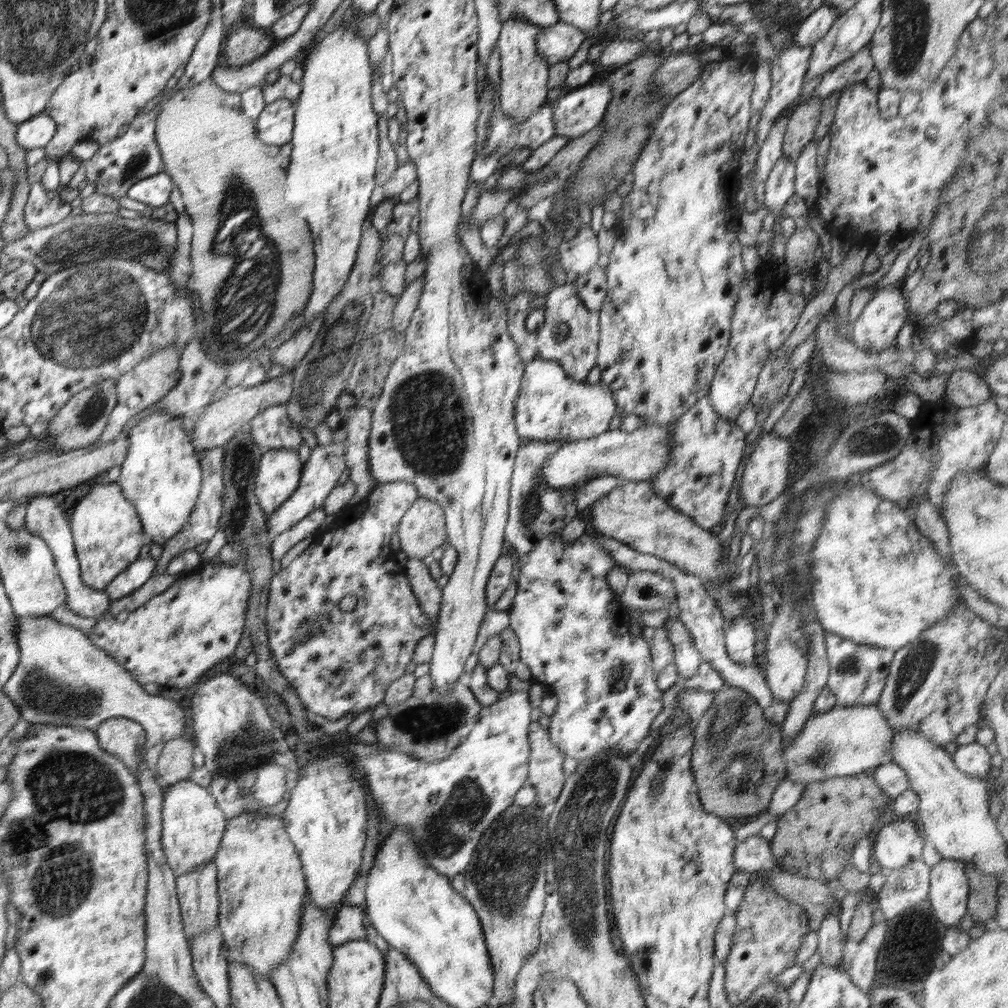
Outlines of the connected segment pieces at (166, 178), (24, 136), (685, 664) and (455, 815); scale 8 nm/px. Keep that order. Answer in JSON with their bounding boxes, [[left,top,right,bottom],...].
[[125,170,174,207],[16,113,58,150],[663,619,703,677],[346,691,532,879]]

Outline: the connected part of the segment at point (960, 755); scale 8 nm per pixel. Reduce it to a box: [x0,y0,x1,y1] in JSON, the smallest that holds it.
[951,741,992,780]

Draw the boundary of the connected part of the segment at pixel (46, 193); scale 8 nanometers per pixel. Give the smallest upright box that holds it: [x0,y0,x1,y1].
[23,158,72,231]

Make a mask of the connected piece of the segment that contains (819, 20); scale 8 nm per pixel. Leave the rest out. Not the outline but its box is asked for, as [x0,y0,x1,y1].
[791,4,840,47]

